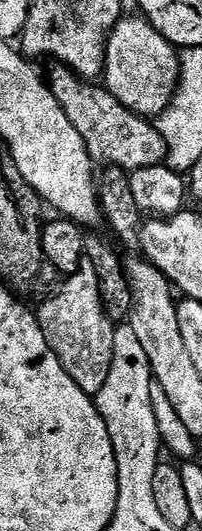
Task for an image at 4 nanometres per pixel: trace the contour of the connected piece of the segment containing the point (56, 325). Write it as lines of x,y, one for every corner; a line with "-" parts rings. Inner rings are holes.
87,260
74,274
64,279
65,287
54,298
49,298
36,311
37,323
51,344
51,352
59,356
59,364
83,388
83,392
94,396
103,388
113,360
113,338
116,325
105,313
101,303
100,286
96,280
96,270

